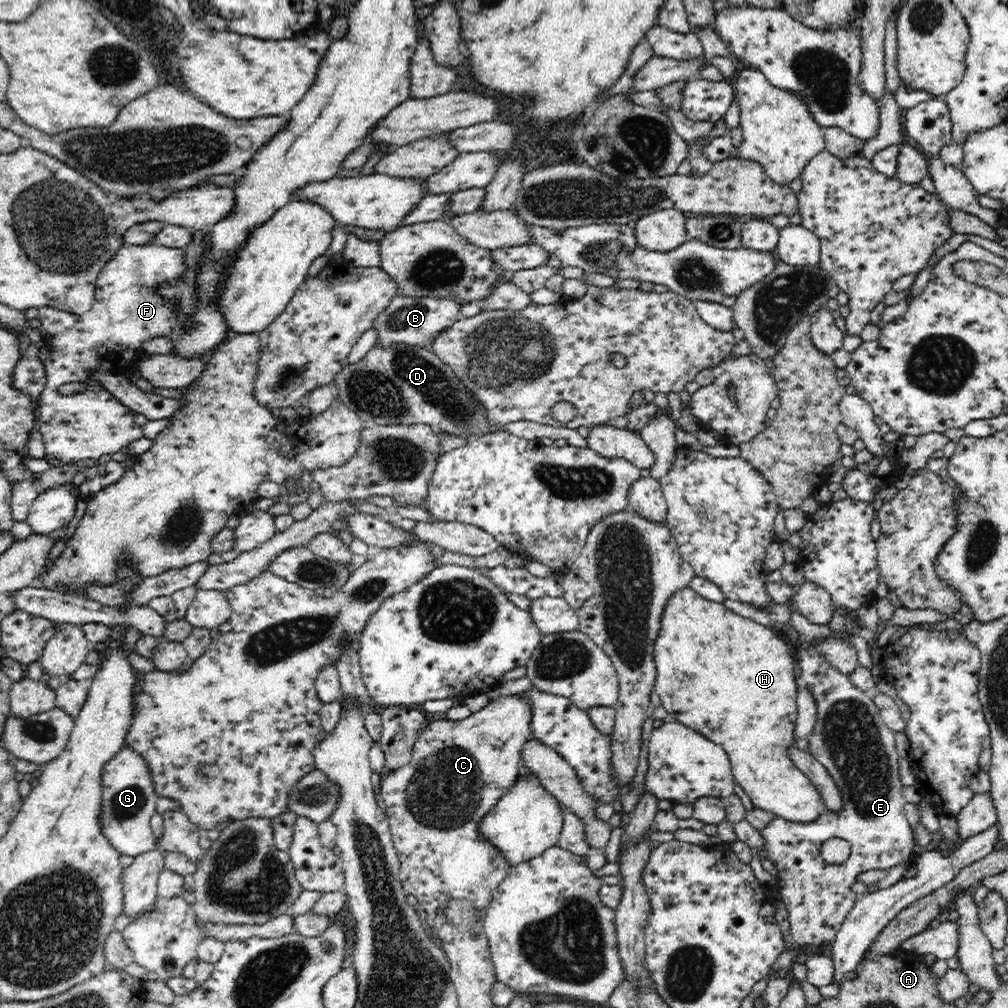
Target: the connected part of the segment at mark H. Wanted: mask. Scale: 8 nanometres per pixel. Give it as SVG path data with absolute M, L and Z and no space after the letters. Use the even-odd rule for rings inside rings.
M684 586L680 590L676 590L670 598L667 599L662 618L660 618L660 630L658 630L657 640L653 646L654 663L657 669L655 677L655 686L653 687L658 696L660 696L661 706L668 712L669 720L680 722L688 728L694 729L702 736L710 739L714 744L721 746L728 755L731 762L731 771L735 782L744 789L746 795L751 798L753 806L757 806L766 812L771 812L775 816L791 820L792 822L812 822L827 809L822 795L811 784L807 776L794 767L794 763L790 761L790 757L786 755L788 748L795 744L794 725L797 720L797 689L796 676L794 675L794 658L792 658L790 650L786 642L782 640L779 632L758 624L753 620L744 618L734 611L726 608L724 603L717 603L703 596L700 596L694 589Z

